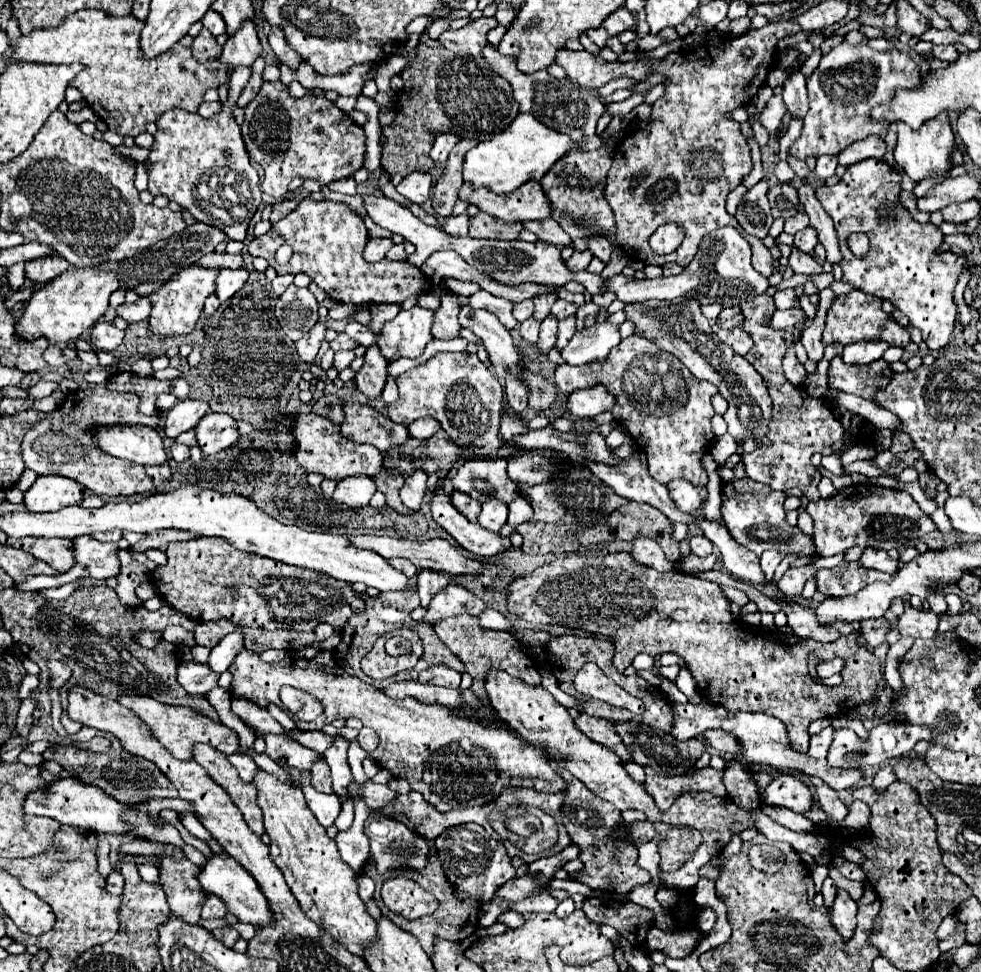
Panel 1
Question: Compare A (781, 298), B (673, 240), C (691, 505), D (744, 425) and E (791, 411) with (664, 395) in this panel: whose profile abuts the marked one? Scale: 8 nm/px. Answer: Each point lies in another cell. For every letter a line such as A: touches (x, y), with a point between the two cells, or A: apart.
A: apart
B: apart
C: touches (687, 480)
D: touches (679, 359)
E: apart

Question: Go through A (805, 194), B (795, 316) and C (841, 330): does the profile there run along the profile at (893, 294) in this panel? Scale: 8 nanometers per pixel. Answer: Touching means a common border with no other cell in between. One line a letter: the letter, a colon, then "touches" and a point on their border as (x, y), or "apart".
A: touches (833, 224)
B: apart
C: touches (868, 293)

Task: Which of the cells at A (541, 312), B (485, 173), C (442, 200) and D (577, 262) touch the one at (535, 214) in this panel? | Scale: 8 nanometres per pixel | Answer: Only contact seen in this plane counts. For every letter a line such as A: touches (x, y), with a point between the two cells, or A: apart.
A: apart
B: touches (498, 193)
C: touches (459, 190)
D: apart

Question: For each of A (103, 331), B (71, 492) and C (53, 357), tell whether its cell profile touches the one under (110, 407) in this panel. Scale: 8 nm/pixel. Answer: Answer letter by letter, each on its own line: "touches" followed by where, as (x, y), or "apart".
A: apart
B: touches (64, 476)
C: apart

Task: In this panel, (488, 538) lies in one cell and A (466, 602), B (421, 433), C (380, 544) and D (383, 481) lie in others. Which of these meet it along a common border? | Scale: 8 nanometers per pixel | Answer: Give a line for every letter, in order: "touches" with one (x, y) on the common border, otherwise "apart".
A: apart
B: apart
C: touches (465, 551)
D: apart

